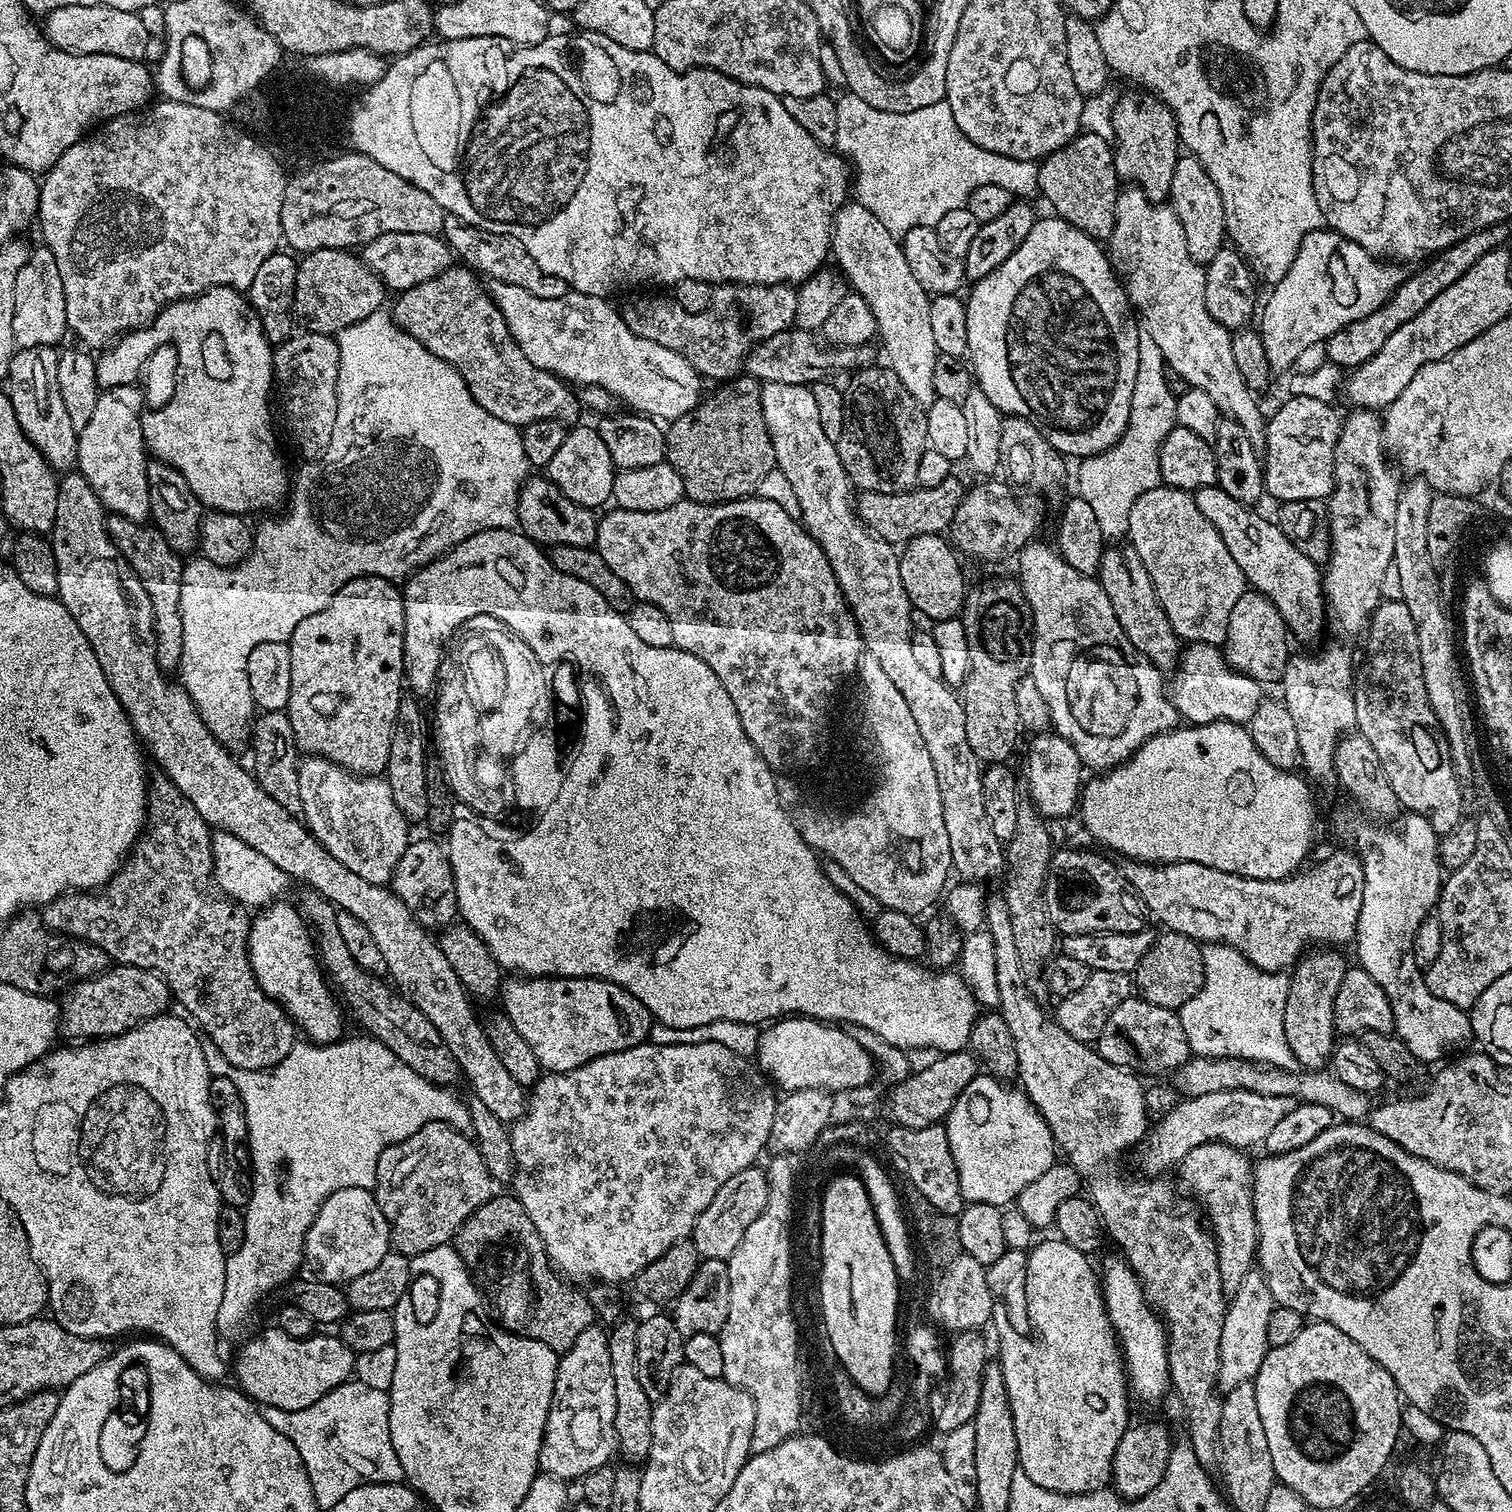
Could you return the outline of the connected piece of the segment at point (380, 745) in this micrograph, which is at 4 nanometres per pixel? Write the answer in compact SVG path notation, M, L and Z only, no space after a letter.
M361 576L343 584L332 601L318 614L312 614L298 624L288 644L290 650L290 702L286 709L286 721L293 730L296 746L301 753L308 756L321 756L334 762L347 772L358 776L380 776L387 769L390 758L391 742L396 733L399 718L399 704L406 692L406 673L404 671L404 635L406 634L406 614L404 613L404 597L401 589L391 580L383 580L380 576Z

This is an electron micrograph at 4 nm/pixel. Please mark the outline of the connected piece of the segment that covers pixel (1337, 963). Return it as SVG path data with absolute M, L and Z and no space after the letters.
M1311 952L1295 965L1296 977L1288 981L1284 1029L1297 1065L1304 1070L1320 1070L1331 1061L1338 1043L1334 1006L1350 964L1336 952Z

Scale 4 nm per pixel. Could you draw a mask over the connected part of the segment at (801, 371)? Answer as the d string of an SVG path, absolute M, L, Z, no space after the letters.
M800 326L779 331L761 344L756 345L746 364L746 372L757 376L760 382L786 382L787 384L813 385L817 380L828 380L835 372L844 372L847 368L859 369L867 365L872 356L868 346L823 346L812 344L812 336L803 332Z

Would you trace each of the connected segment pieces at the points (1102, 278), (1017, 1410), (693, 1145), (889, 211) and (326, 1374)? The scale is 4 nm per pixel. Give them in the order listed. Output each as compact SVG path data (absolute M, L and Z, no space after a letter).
M1048 214L1045 220L1044 217L1037 219L1030 234L1026 234L1022 246L1018 246L1018 250L1014 250L1014 254L1010 254L1010 258L1006 258L1006 262L998 266L998 270L975 281L971 288L972 293L966 296L970 367L975 383L986 394L986 398L994 402L998 411L1005 417L1021 416L1032 421L1036 429L1044 435L1046 442L1050 442L1050 446L1054 446L1054 450L1058 450L1065 458L1099 456L1101 452L1106 452L1119 443L1130 428L1130 410L1134 406L1134 378L1138 378L1138 338L1142 328L1132 305L1128 303L1128 293L1125 292L1120 277L1116 275L1116 269L1112 267L1109 253L1082 230Z
M1045 1238L1040 1245L1028 1252L1028 1265L1026 1266L1026 1310L1028 1311L1028 1322L1030 1334L1027 1336L1009 1335L1004 1349L1000 1352L998 1363L1006 1378L1006 1390L1010 1398L1010 1406L1014 1414L1014 1434L1018 1442L1019 1471L1024 1472L1030 1482L1038 1482L1038 1486L1046 1486L1046 1490L1061 1492L1067 1496L1081 1496L1087 1492L1097 1492L1105 1487L1112 1479L1112 1456L1118 1450L1118 1442L1122 1434L1130 1427L1128 1420L1128 1396L1130 1400L1130 1385L1126 1375L1126 1365L1120 1347L1120 1341L1113 1327L1112 1319L1108 1316L1108 1307L1104 1304L1102 1295L1102 1284L1098 1279L1098 1272L1092 1269L1092 1264L1087 1255L1074 1246L1070 1246L1059 1238Z
M645 1042L634 1046L630 1050L594 1058L572 1072L554 1072L541 1075L537 1083L530 1088L524 1115L511 1125L512 1133L510 1133L510 1139L515 1160L514 1187L516 1186L516 1189L514 1189L514 1195L519 1200L520 1205L526 1210L526 1214L530 1214L530 1222L534 1222L534 1226L538 1226L538 1234L546 1246L548 1259L552 1261L552 1267L556 1269L561 1277L567 1278L572 1282L580 1282L576 1280L592 1280L588 1282L619 1285L621 1283L620 1280L628 1280L631 1276L632 1279L639 1277L641 1270L646 1266L650 1266L650 1262L654 1262L662 1254L666 1254L666 1250L670 1250L670 1246L674 1246L682 1239L691 1237L692 1230L696 1226L696 1220L702 1214L702 1210L706 1210L706 1206L710 1206L714 1194L718 1194L718 1190L727 1180L734 1178L739 1172L753 1167L759 1161L756 1159L759 1158L760 1151L763 1148L767 1149L772 1139L772 1127L776 1121L776 1113L778 1111L778 1096L776 1100L776 1095L778 1095L777 1089L770 1083L769 1077L761 1072L759 1067L749 1057L734 1054L734 1050L730 1050L727 1046L722 1046L718 1042L702 1042L701 1044L653 1044Z
M845 91L843 95L835 97L836 109L838 110L838 138L834 145L835 151L839 152L854 169L855 199L862 206L866 206L866 210L870 210L870 214L874 214L874 218L878 218L878 222L882 222L882 226L886 226L886 230L890 230L893 236L897 238L903 237L905 232L909 232L911 228L917 228L917 226L926 226L927 228L935 226L945 214L950 214L950 210L958 210L965 207L970 194L974 194L974 190L978 190L978 186L1002 186L1002 190L1012 193L1013 197L1016 198L1032 198L1028 196L1033 195L1035 197L1039 193L1039 163L1035 160L1006 158L1002 154L994 154L990 150L982 150L982 146L970 142L970 138L966 138L966 134L962 134L962 130L958 130L958 122L954 122L954 114L950 110L947 100L934 102L934 106L922 106L922 110L910 110L902 114L894 114L886 110L874 110L874 106L862 102L862 98L858 98L850 91Z
M272 1326L265 1332L257 1334L253 1340L248 1340L244 1344L244 1349L236 1356L236 1380L235 1383L238 1385L241 1392L244 1395L249 1396L251 1400L255 1400L257 1405L263 1406L264 1408L277 1408L278 1410L286 1410L287 1412L293 1412L294 1410L306 1410L306 1406L314 1406L314 1402L318 1402L318 1398L322 1398L326 1394L330 1394L330 1390L334 1390L339 1384L345 1384L347 1380L353 1375L354 1372L354 1353L343 1340L340 1339L339 1335L332 1334L332 1336L320 1336L321 1334L313 1334L307 1336L305 1340L302 1338L294 1338L290 1334L286 1334L278 1326Z

